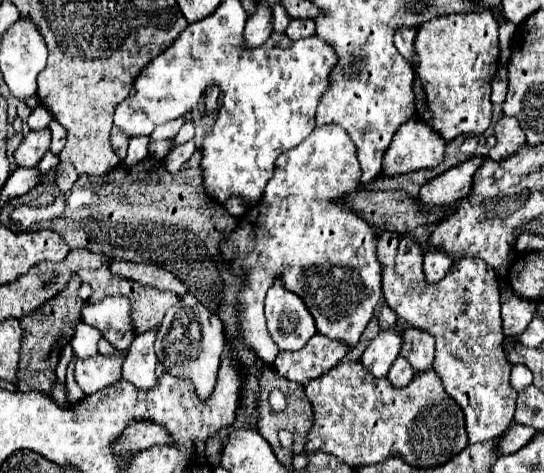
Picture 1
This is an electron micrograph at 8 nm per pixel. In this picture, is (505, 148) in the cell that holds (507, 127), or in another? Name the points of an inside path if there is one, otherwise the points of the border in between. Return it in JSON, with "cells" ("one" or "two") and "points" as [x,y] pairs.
{"cells":"one","points":[[507,138]]}

